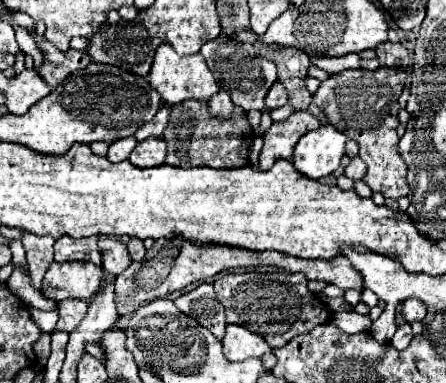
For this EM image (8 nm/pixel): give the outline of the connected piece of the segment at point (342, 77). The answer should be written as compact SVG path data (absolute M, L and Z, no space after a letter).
M380 66L378 70L342 70L338 74L330 74L320 82L320 88L314 94L314 102L326 114L328 122L358 142L358 156L368 166L364 182L372 188L372 192L380 192L384 198L402 198L408 194L406 164L398 154L396 134L400 110L398 96L404 86L406 72L402 68Z

